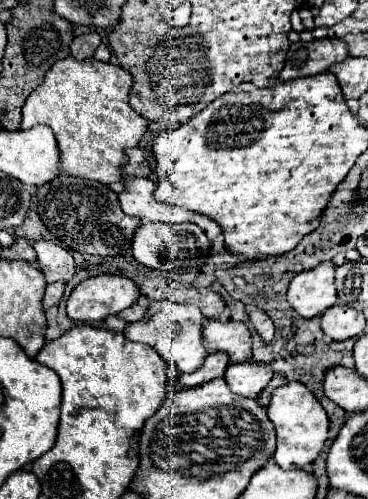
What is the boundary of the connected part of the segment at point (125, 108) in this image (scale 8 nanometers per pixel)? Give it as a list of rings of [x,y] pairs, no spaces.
[[[66,57],[46,71],[42,85],[26,99],[22,107],[22,129],[48,125],[54,131],[60,149],[60,169],[64,173],[104,185],[122,181],[122,165],[126,163],[124,151],[138,147],[148,127],[148,121],[128,103],[130,87],[130,73],[118,65],[98,59],[76,61]]]

